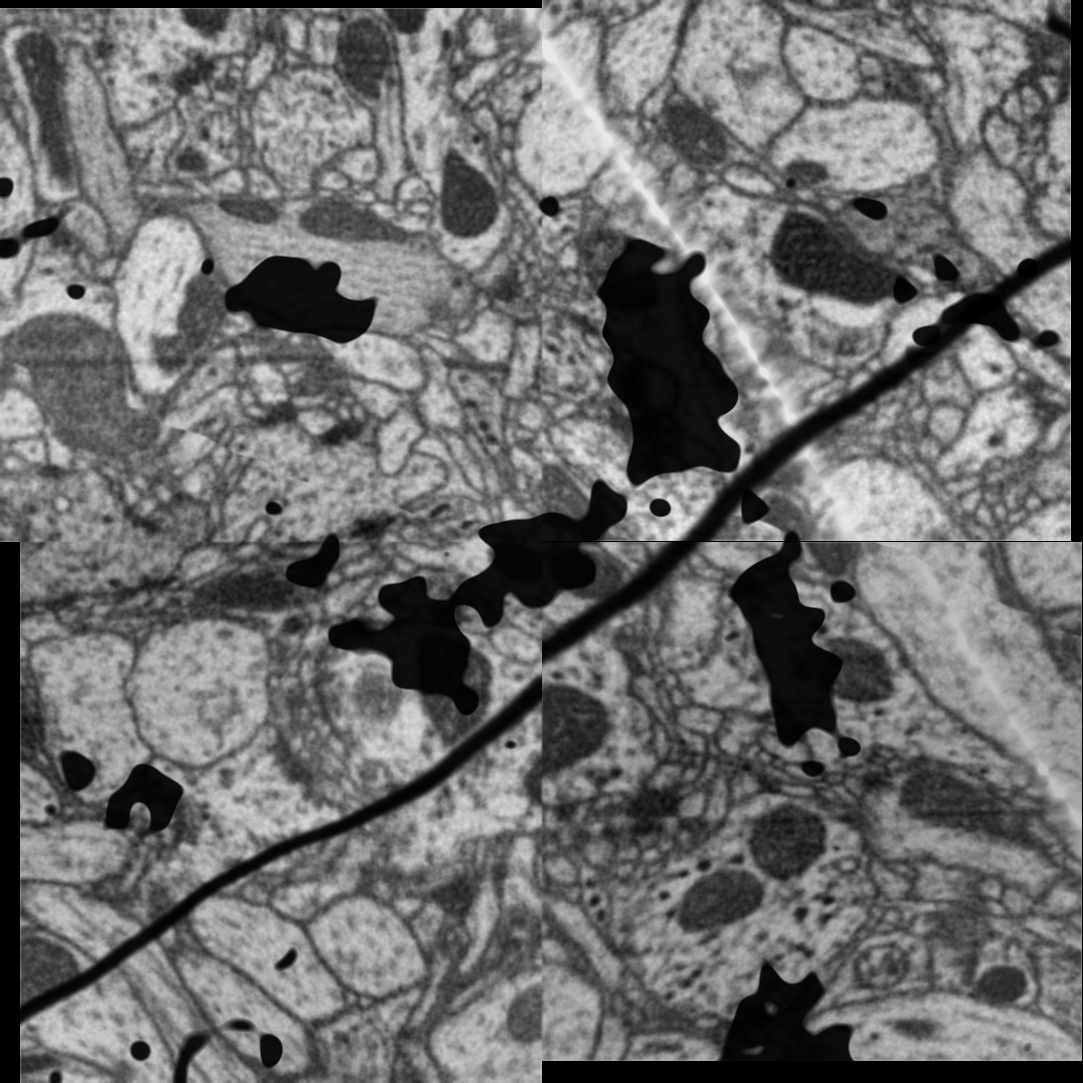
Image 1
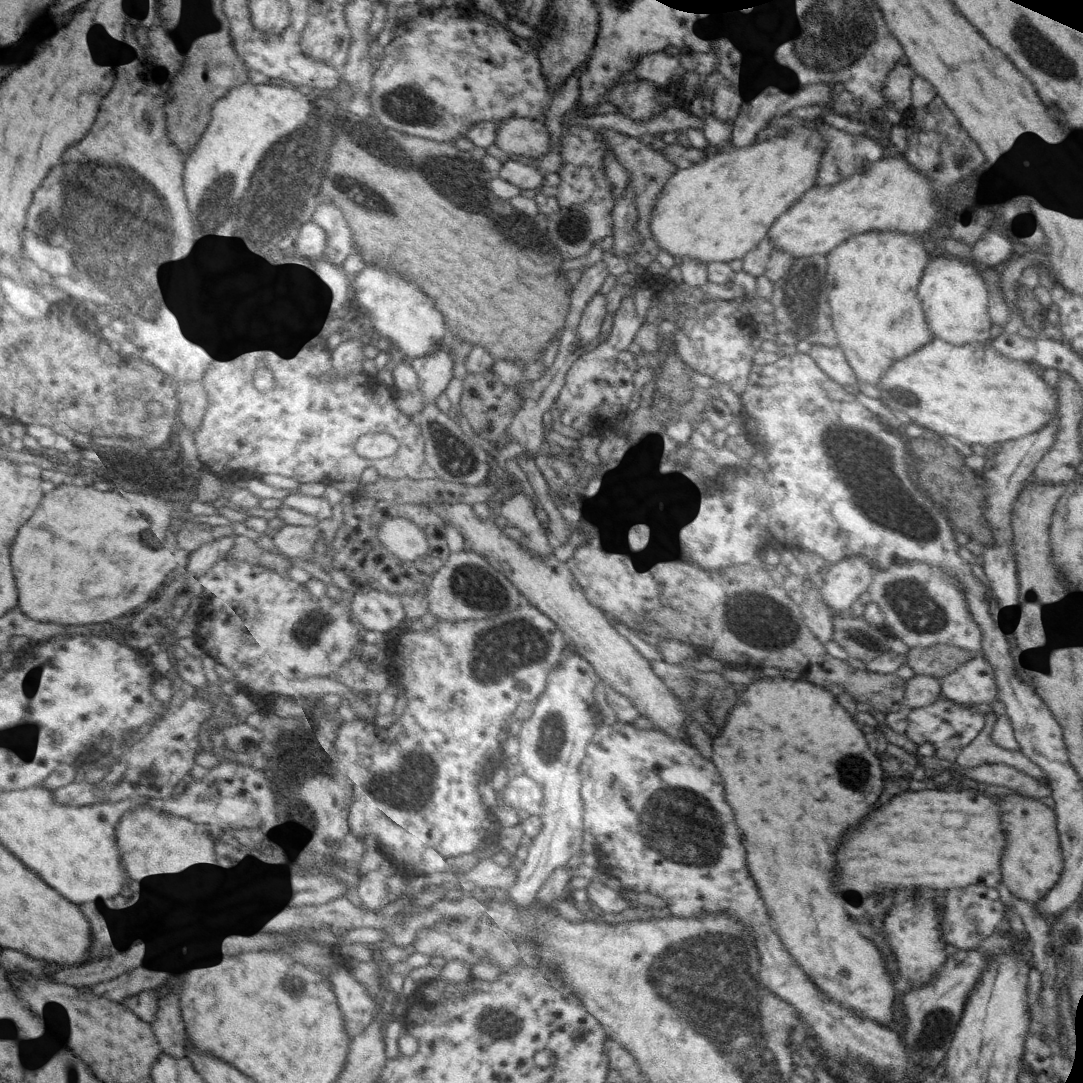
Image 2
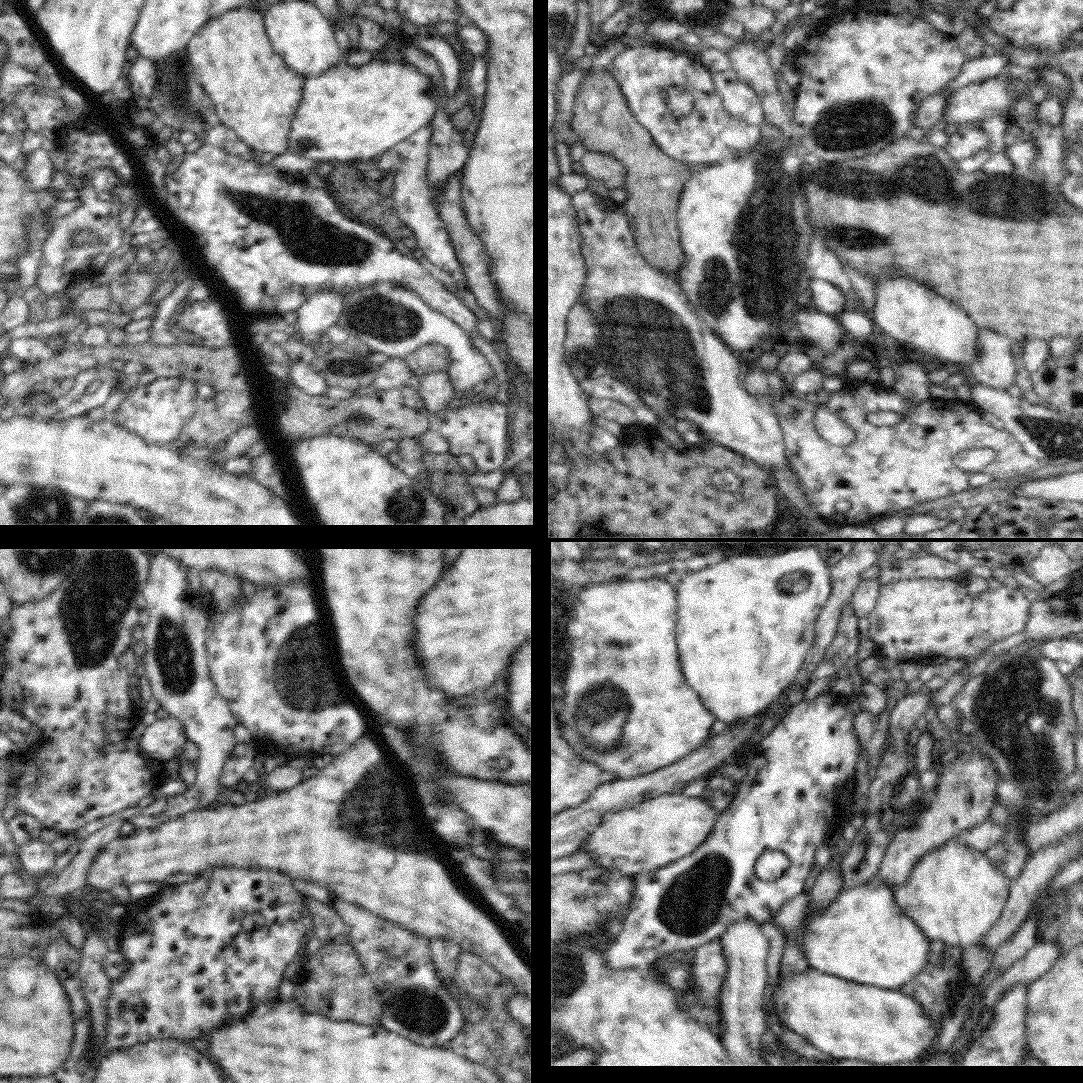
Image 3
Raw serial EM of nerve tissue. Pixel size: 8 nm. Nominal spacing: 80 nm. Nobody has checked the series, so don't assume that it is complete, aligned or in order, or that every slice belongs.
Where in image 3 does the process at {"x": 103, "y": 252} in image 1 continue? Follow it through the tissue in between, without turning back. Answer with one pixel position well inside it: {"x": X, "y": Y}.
{"x": 606, "y": 171}

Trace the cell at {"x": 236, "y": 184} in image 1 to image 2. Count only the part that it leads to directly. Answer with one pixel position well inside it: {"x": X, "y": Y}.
{"x": 275, "y": 57}

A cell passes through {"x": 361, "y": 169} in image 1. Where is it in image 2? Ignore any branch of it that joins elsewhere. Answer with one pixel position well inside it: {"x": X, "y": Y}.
{"x": 518, "y": 135}

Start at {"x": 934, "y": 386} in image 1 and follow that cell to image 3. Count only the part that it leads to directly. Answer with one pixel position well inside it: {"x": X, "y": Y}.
{"x": 434, "y": 357}

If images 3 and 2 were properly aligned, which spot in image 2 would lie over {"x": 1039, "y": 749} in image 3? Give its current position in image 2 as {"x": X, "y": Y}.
{"x": 309, "y": 806}

